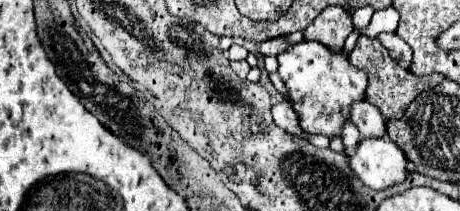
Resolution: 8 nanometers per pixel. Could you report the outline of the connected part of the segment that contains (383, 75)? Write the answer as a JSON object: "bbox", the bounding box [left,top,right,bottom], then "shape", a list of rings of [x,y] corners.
{"bbox":[348,36,444,120],"shape":[[[360,36],[358,38],[358,44],[356,48],[352,50],[352,54],[348,56],[350,58],[350,64],[364,70],[368,74],[368,90],[366,90],[366,96],[368,96],[368,102],[374,104],[382,114],[384,118],[388,120],[398,120],[404,116],[406,108],[410,106],[410,102],[424,90],[428,88],[434,88],[438,86],[444,76],[440,74],[430,74],[430,76],[414,76],[410,70],[404,70],[400,68],[388,54],[388,50],[380,44],[378,38],[368,38],[368,36]]]}

